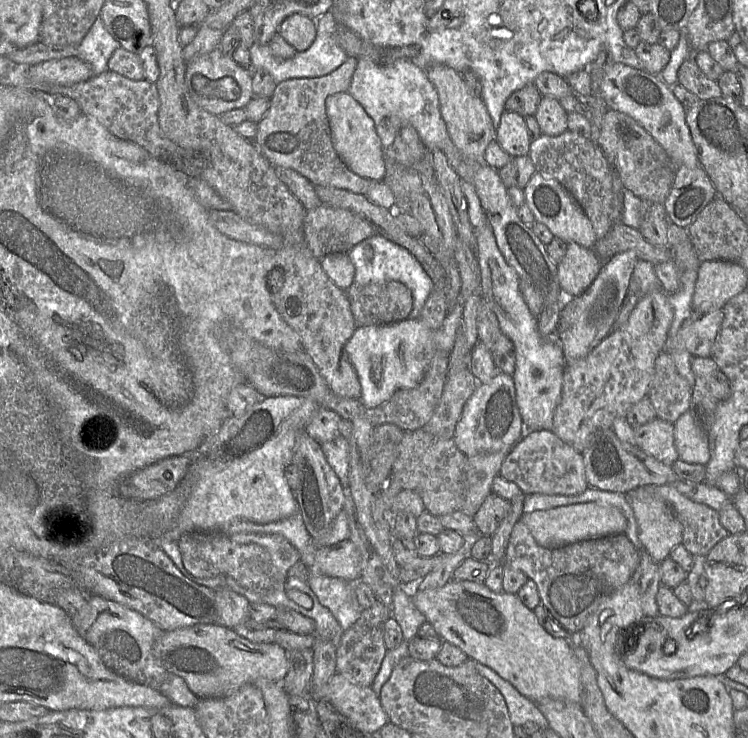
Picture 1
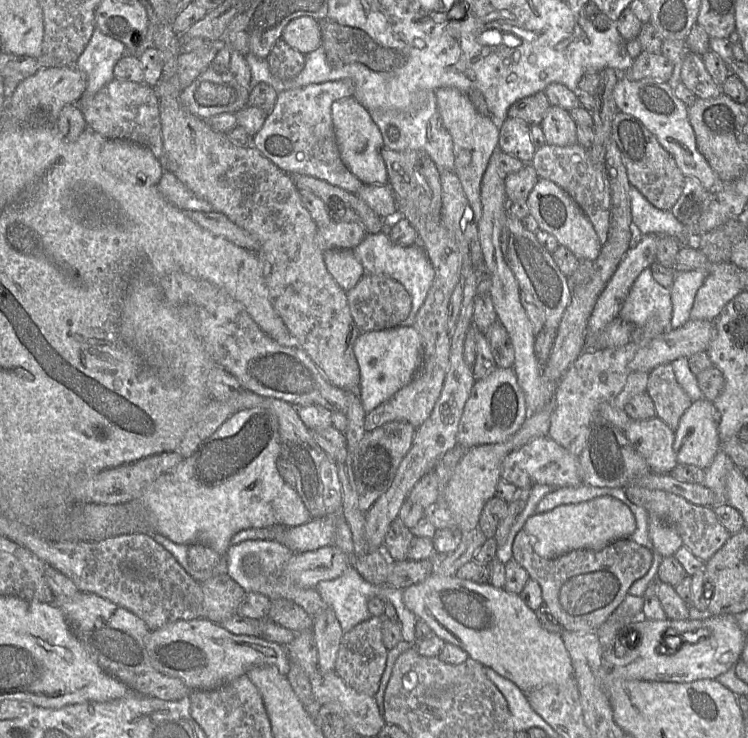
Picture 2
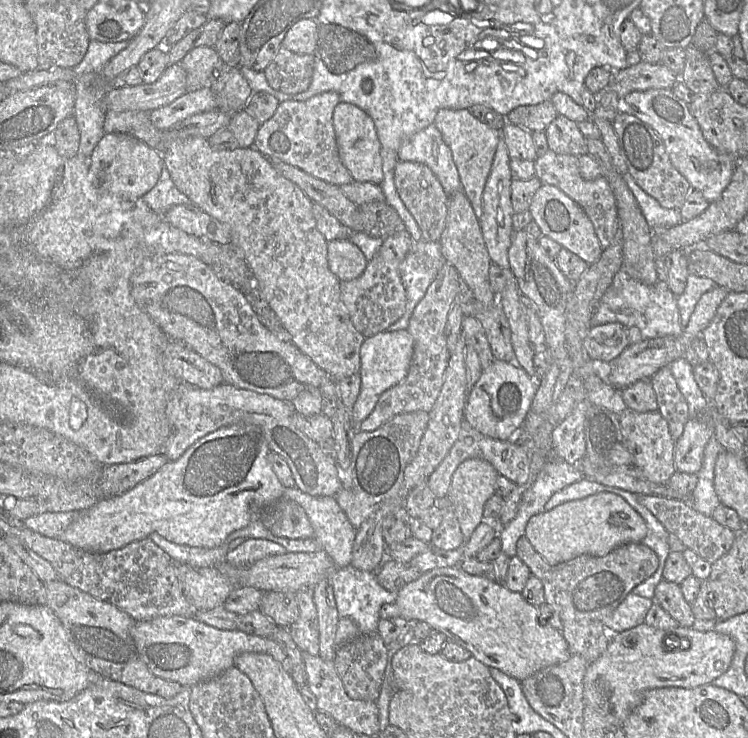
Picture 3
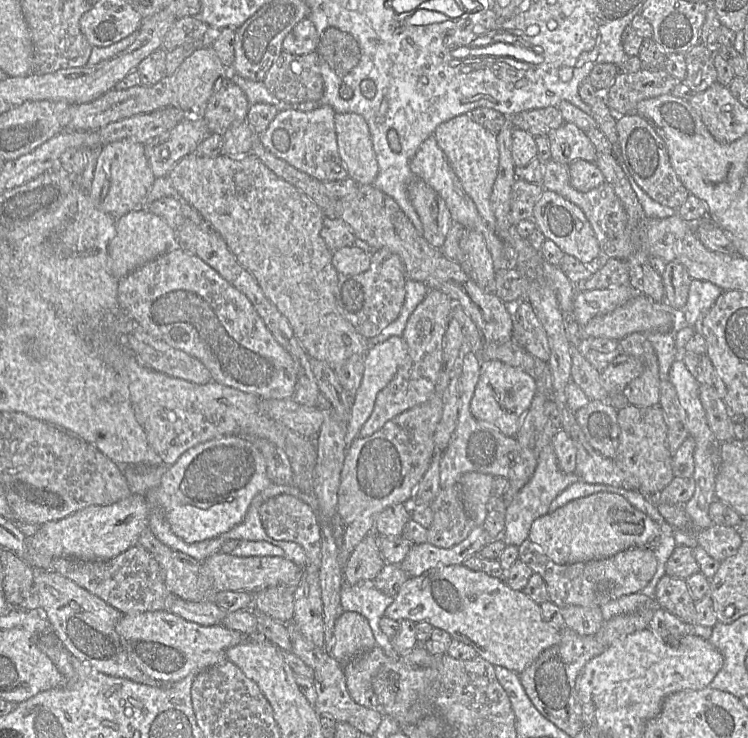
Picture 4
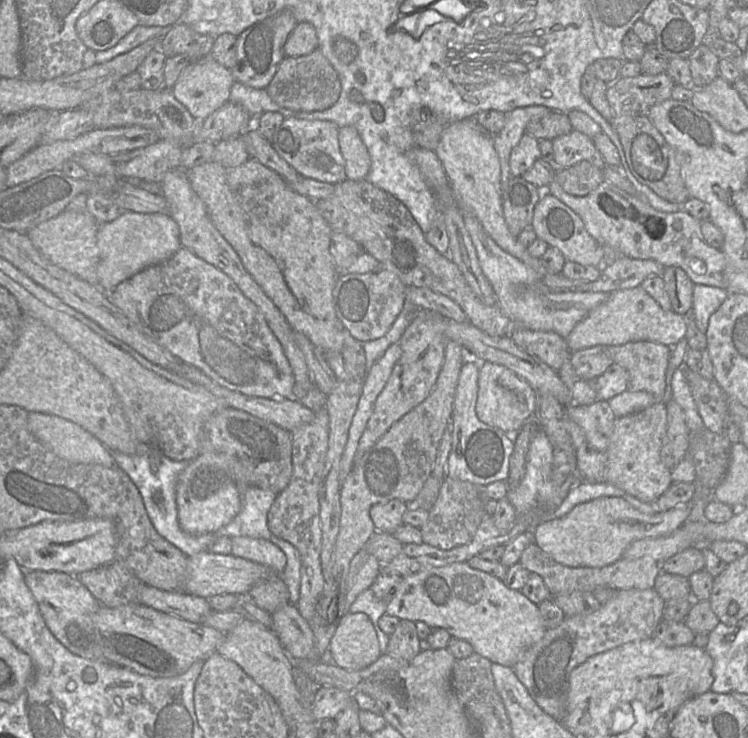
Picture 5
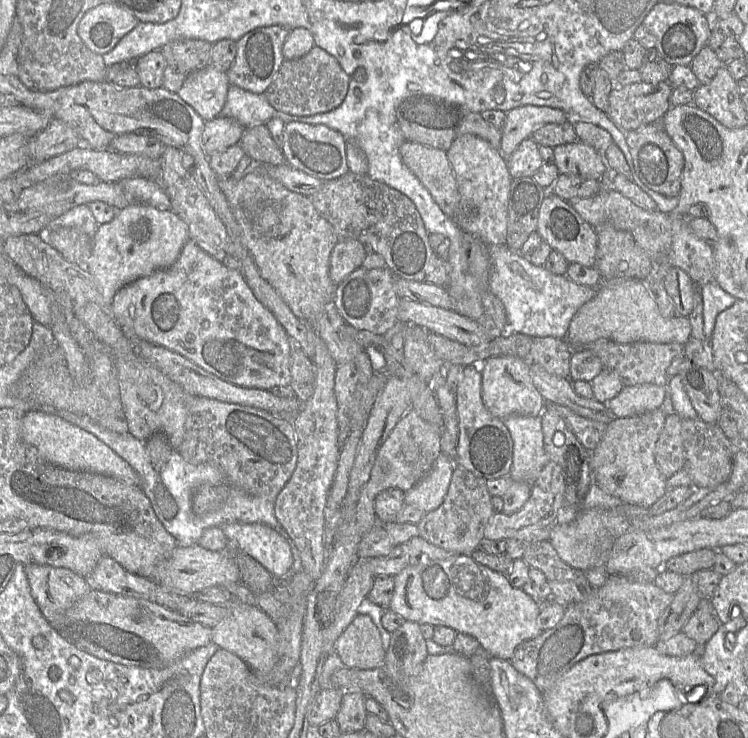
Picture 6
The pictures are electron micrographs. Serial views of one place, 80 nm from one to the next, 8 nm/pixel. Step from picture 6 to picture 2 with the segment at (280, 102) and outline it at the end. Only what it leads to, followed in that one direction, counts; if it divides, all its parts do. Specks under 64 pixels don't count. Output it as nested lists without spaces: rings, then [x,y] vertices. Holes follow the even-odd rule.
[[[280,38],[272,48],[268,58],[270,73],[287,81],[295,78],[305,66],[305,55],[290,47]]]

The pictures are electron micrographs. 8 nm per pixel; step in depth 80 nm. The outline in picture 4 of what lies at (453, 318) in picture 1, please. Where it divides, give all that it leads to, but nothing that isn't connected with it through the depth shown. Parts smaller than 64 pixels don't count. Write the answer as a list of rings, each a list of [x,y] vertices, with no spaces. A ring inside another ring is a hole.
[[[402,336],[390,337],[386,341],[367,349],[364,354],[363,377],[355,394],[350,410],[350,419],[347,424],[347,433],[345,436],[346,451],[352,442],[359,436],[360,429],[371,416],[378,393],[382,391],[393,379],[406,355],[407,344]]]

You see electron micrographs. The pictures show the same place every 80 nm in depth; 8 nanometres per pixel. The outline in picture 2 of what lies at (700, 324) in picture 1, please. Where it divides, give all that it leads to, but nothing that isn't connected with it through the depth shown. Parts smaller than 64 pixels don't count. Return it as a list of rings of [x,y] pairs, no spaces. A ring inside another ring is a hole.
[[[689,320],[682,327],[668,329],[638,350],[629,364],[635,372],[650,373],[654,368],[681,357],[705,351],[714,336],[714,322]]]

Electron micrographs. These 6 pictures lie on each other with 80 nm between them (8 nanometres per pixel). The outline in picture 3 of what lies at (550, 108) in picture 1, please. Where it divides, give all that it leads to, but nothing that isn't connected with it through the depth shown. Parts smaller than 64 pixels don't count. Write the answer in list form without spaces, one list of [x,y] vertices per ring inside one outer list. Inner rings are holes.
[[[558,115],[546,128],[545,135],[551,151],[577,157],[588,154],[586,138],[577,123]]]

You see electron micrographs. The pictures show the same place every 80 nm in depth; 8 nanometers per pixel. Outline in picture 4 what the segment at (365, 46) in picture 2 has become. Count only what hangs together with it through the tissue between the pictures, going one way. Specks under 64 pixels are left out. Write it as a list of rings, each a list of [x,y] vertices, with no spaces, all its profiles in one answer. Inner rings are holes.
[[[327,28],[321,36],[316,51],[337,75],[350,72],[362,57],[357,40],[348,32]]]

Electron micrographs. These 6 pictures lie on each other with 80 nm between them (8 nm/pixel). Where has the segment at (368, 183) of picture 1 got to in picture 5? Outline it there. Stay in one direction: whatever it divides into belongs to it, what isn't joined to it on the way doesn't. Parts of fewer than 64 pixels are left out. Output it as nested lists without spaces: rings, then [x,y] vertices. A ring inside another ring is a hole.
[[[284,118],[275,131],[271,145],[303,177],[337,184],[345,180],[345,160],[339,146],[339,128],[331,121]]]

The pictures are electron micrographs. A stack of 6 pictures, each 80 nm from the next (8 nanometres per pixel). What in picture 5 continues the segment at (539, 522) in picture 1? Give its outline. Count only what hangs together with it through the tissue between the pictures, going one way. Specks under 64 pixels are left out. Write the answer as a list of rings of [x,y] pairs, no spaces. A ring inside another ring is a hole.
[[[601,497],[575,506],[561,518],[538,524],[532,538],[533,543],[562,565],[600,568],[621,559],[634,541],[671,534],[687,521],[690,512],[690,502],[664,512],[645,514],[621,497]]]

